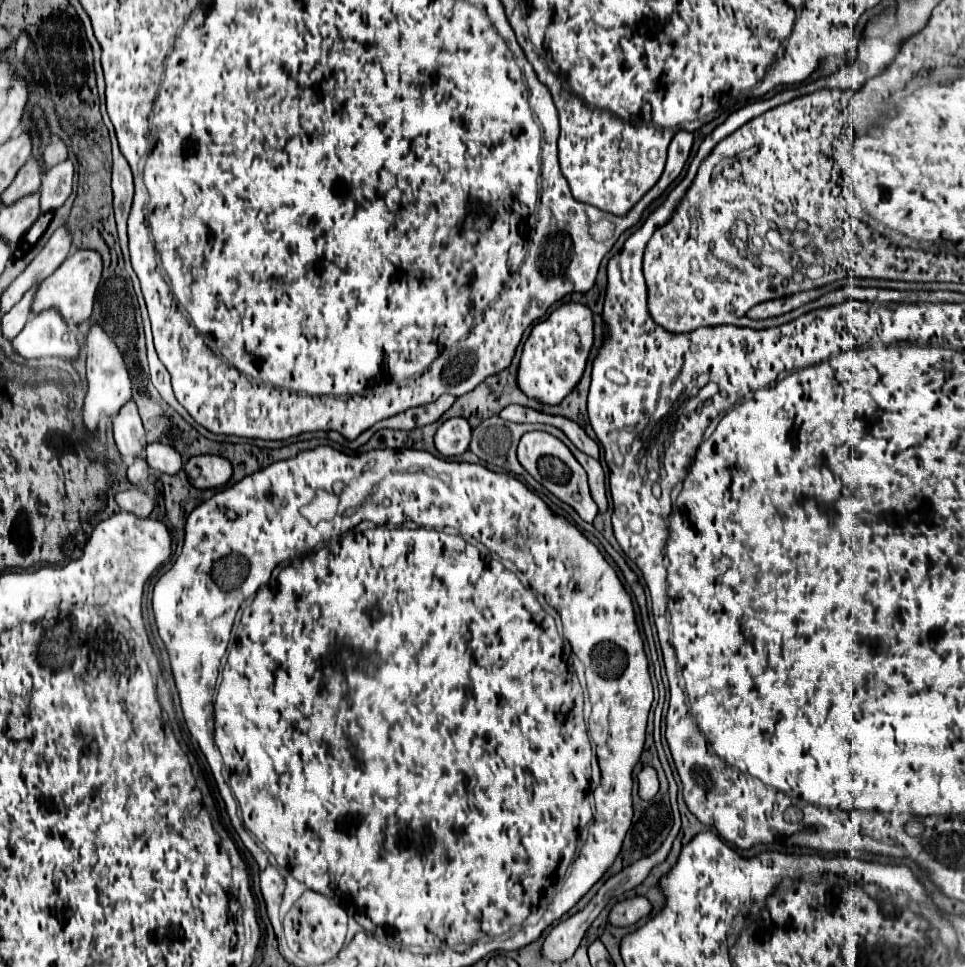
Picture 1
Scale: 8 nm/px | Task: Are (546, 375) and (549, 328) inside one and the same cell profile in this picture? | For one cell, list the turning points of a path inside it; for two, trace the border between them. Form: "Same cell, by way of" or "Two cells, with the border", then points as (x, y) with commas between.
Same cell, by way of (538, 374), (536, 362), (536, 335)

